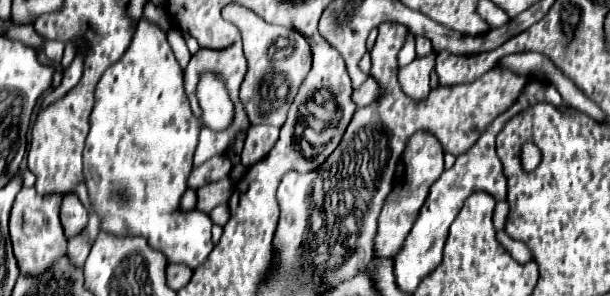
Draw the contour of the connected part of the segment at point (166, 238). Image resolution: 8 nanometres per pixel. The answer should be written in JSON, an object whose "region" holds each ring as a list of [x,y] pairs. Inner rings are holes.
{"region":[[[145,17],[139,19],[129,49],[103,73],[97,83],[95,107],[89,123],[91,129],[83,151],[83,177],[89,189],[91,211],[101,219],[101,231],[125,237],[143,235],[147,243],[161,251],[171,263],[185,263],[191,269],[201,265],[213,251],[213,221],[199,209],[181,211],[179,203],[187,191],[187,179],[193,171],[191,149],[195,151],[197,147],[203,121],[191,113],[183,87],[183,69],[173,55],[165,31],[157,23],[151,23]]]}

